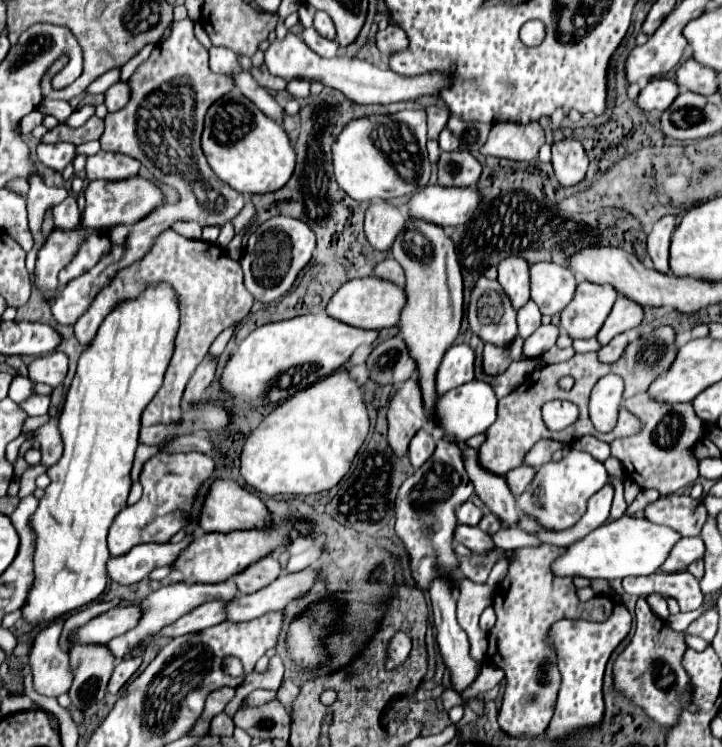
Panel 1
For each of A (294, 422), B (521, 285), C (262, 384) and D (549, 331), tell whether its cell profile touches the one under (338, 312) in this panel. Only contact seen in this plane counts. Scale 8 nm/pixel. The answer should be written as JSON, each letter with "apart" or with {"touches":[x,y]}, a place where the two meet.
{"A":"apart","B":"apart","C":{"touches":[350,324]},"D":"apart"}

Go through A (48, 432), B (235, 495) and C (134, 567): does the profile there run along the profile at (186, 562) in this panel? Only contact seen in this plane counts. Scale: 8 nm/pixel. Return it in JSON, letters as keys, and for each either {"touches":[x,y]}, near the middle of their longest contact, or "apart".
{"A":"apart","B":{"touches":[238,530]},"C":{"touches":[182,550]}}

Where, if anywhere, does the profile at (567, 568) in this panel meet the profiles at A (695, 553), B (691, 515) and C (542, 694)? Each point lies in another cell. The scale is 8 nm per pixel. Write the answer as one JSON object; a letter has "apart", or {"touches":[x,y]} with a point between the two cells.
{"A":{"touches":[669,553]},"B":{"touches":[662,524]},"C":{"touches":[555,561]}}

